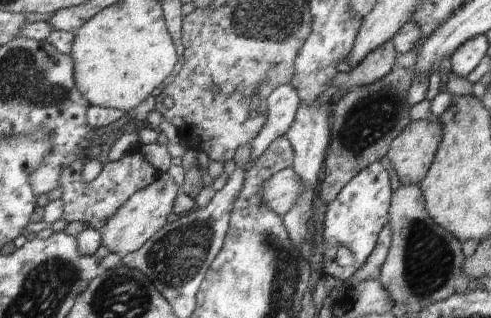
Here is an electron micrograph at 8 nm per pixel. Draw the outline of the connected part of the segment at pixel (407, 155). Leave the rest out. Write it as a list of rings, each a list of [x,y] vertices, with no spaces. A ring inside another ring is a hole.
[[[438,120],[411,121],[390,144],[388,162],[400,185],[417,185],[432,162],[441,139]]]

